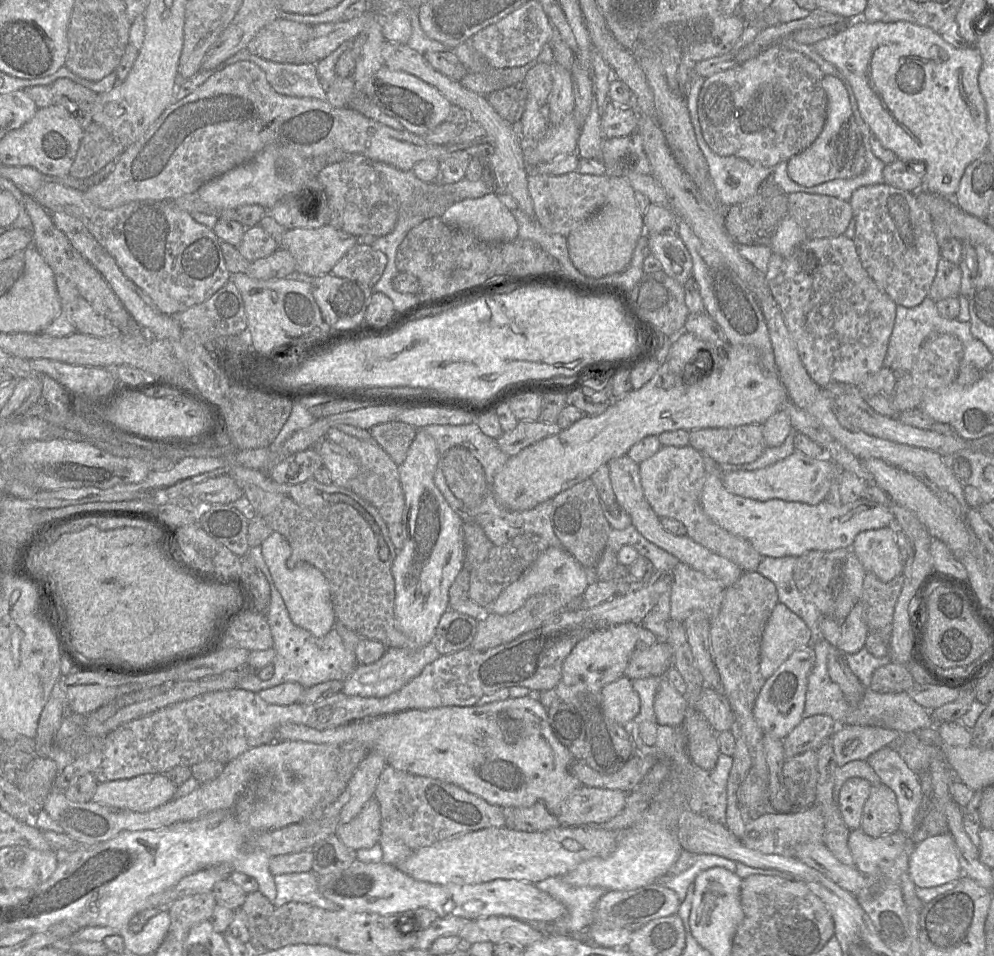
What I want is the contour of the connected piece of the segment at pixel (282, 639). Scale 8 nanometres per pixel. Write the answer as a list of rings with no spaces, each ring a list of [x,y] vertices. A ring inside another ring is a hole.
[[[261,545],[250,547],[246,556],[252,559],[261,569],[270,587],[270,604],[266,618],[271,629],[273,638],[272,648],[275,650],[276,656],[273,661],[274,673],[269,680],[263,681],[258,677],[257,671],[249,671],[243,673],[237,688],[258,693],[261,690],[286,682],[298,683],[306,689],[330,680],[345,681],[354,668],[359,665],[356,664],[354,651],[345,648],[342,637],[334,627],[325,636],[316,637],[308,630],[295,625],[274,584],[269,568],[262,555]]]

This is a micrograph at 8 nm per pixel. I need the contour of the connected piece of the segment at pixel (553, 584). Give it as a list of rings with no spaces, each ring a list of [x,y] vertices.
[[[549,546],[539,557],[521,574],[521,576],[506,589],[499,597],[486,607],[488,612],[507,615],[515,612],[534,594],[545,589],[556,588],[562,602],[563,609],[574,598],[583,594],[590,583],[591,575],[564,547]]]

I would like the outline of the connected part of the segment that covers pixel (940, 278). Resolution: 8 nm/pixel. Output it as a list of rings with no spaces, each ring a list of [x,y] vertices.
[[[941,257],[928,297],[935,303],[946,298],[958,297],[961,289],[961,279],[962,272],[959,264]]]

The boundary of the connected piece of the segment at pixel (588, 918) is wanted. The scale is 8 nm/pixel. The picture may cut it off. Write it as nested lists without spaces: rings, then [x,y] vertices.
[[[562,876],[547,877],[537,883],[537,887],[542,891],[550,894],[553,898],[561,902],[566,908],[566,915],[562,920],[552,923],[551,933],[567,933],[570,936],[581,939],[581,934],[586,932],[588,927],[593,924],[593,911],[606,890],[600,887],[574,887],[568,885]]]

